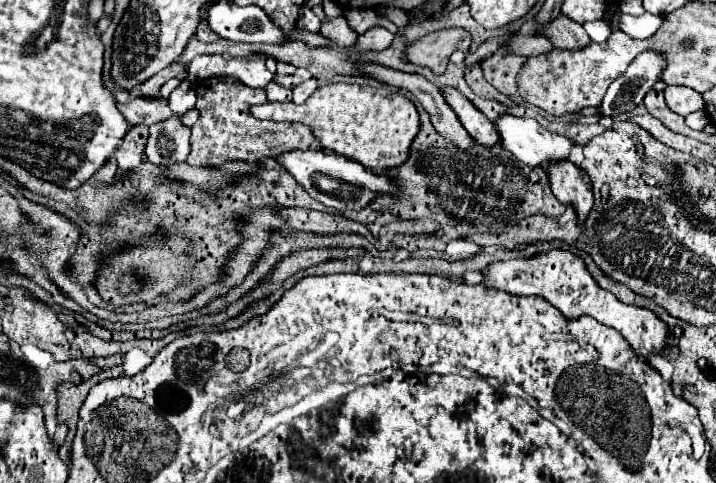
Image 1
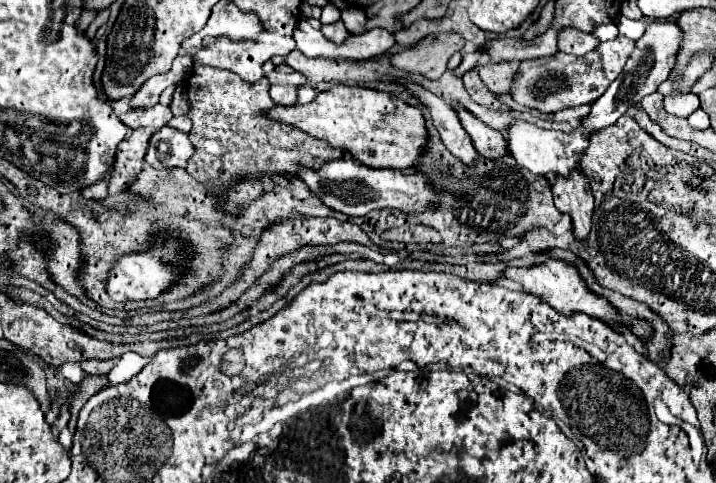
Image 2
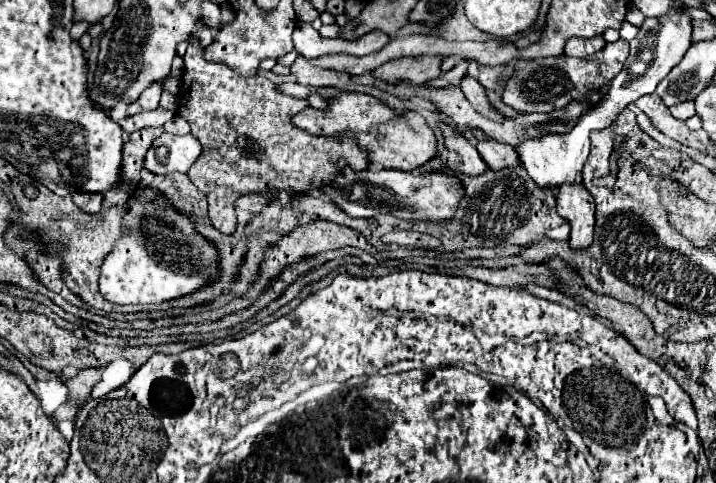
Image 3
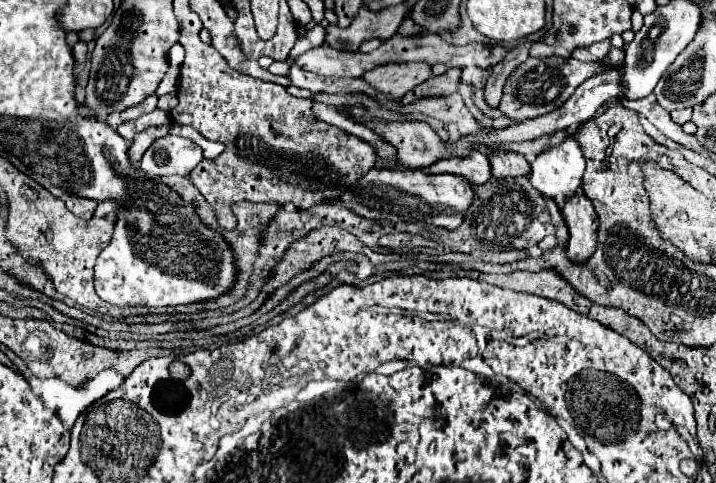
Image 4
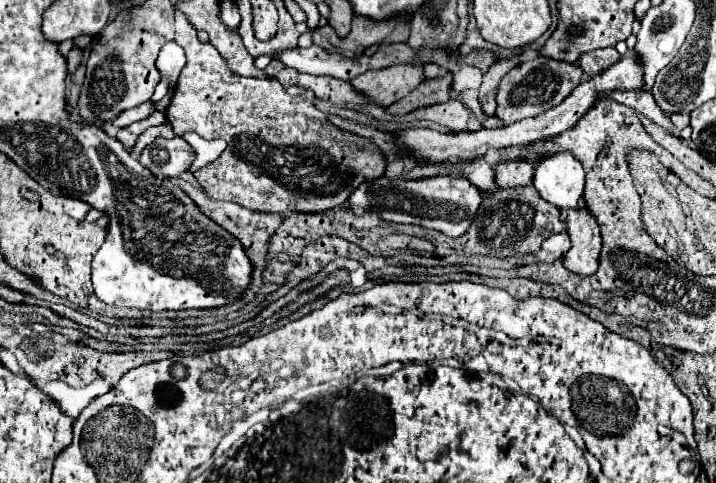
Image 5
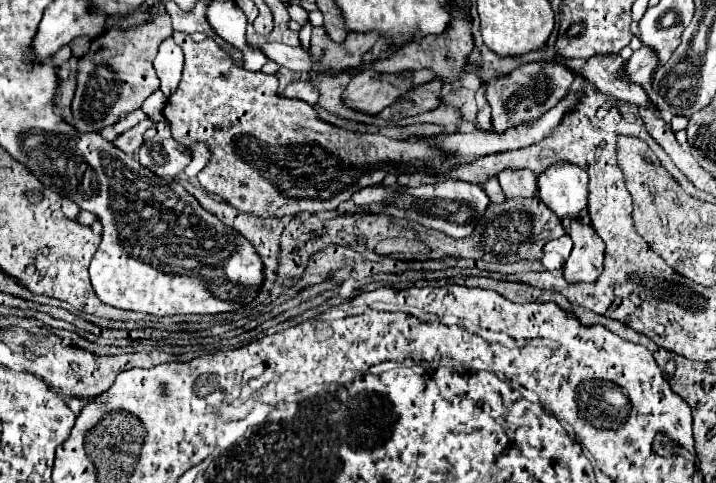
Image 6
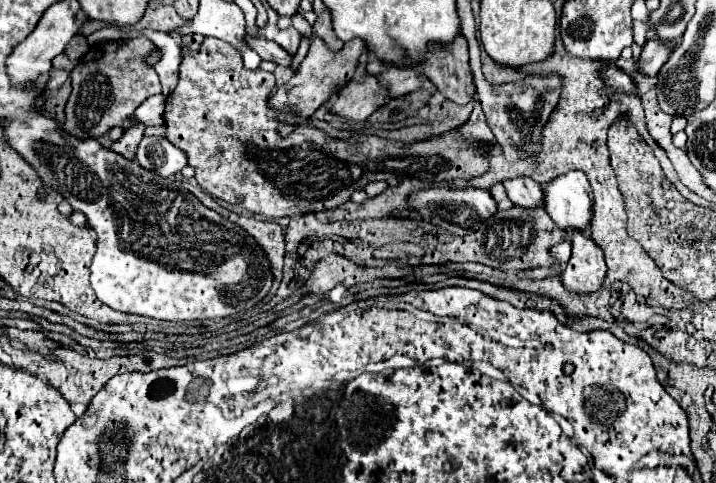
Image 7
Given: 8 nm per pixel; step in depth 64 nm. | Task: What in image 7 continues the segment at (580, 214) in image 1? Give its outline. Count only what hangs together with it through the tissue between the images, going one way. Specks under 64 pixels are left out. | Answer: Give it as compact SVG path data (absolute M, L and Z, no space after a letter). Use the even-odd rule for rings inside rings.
M572 232L572 258L562 272L562 284L568 292L588 294L596 292L606 276L606 262L602 250L582 232Z

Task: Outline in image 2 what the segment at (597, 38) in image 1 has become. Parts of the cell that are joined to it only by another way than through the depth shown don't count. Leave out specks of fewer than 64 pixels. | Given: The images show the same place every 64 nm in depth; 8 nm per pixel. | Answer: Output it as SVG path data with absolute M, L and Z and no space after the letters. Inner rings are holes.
M602 24L602 28L598 26L596 30L594 30L594 36L598 36L602 42L606 42L606 40L614 40L616 36L618 36L618 28L614 26L614 24Z

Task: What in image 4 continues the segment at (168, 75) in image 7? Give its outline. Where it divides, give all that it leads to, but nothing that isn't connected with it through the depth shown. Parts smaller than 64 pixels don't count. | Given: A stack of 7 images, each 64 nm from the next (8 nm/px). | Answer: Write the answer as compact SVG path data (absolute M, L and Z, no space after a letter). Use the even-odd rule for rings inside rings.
M174 44L168 52L166 52L166 60L172 68L180 68L182 60L184 60L185 51L184 48L180 48L180 44Z

